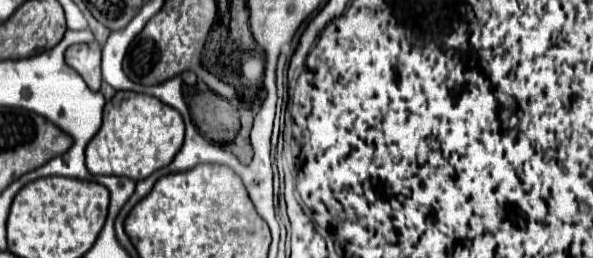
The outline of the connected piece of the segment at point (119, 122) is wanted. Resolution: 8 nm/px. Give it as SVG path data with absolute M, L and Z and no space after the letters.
M116 92L104 106L104 122L86 146L86 168L90 174L126 176L134 182L168 166L184 142L182 116L154 96L138 92Z

